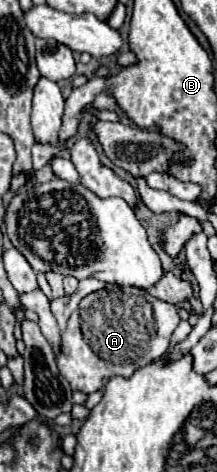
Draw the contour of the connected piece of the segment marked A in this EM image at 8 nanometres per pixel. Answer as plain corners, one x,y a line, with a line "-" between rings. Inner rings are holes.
110,284
98,292
92,292
86,298
82,298
78,310
70,316
68,326
62,332
62,352
56,358
58,370
70,382
72,390
92,394
92,392
100,390
102,386
106,386
106,382
112,376
130,378
136,370
162,358
168,350
170,336
176,330
178,322
180,322
180,314
178,314
178,308
174,304
158,300
156,296
152,296
150,292
146,292
142,288
128,288
128,286
-
82,318
94,318
94,332
92,332
92,326
88,326
90,332
86,332
86,334
82,332
82,322
84,322

